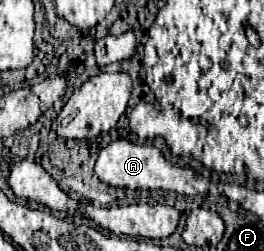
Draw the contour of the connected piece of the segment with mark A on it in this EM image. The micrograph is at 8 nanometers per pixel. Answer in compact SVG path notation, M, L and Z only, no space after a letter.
M116 140L100 150L94 174L108 186L114 188L132 188L132 190L170 190L178 194L186 194L186 174L194 174L188 168L180 168L170 164L164 154L154 146L138 146L126 140Z

